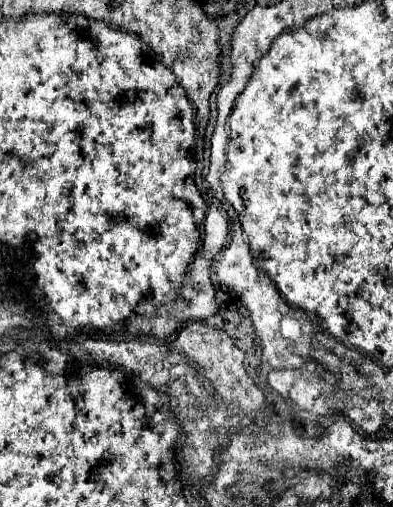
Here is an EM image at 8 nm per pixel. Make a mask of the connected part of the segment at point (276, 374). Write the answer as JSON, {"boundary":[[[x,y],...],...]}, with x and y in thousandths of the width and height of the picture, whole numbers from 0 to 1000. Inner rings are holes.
{"boundary":[[[743,726],[692,730],[692,734],[682,738],[682,753],[687,753],[687,761],[692,761],[723,789],[733,789],[733,769],[738,769],[738,761],[753,753],[758,738],[763,738],[763,730],[743,730]]]}

